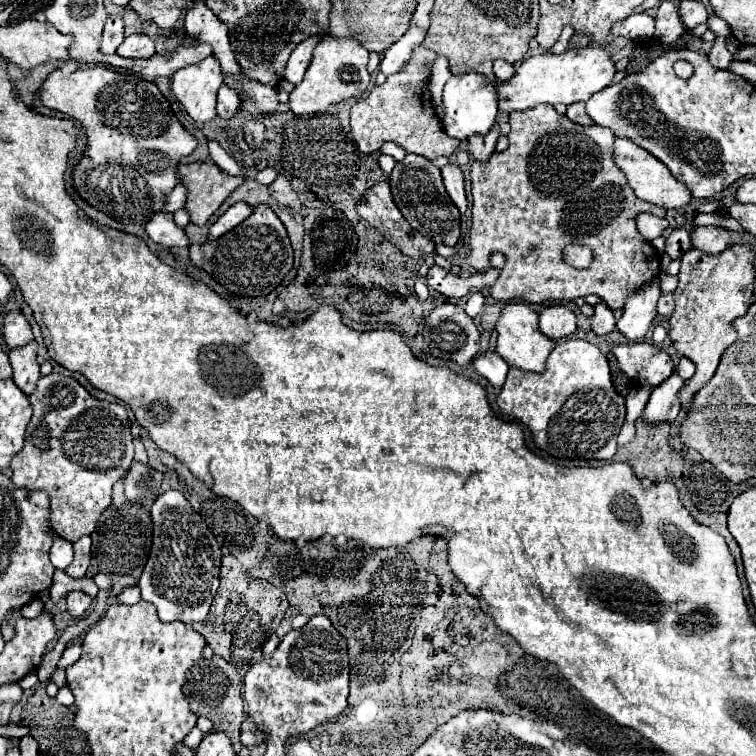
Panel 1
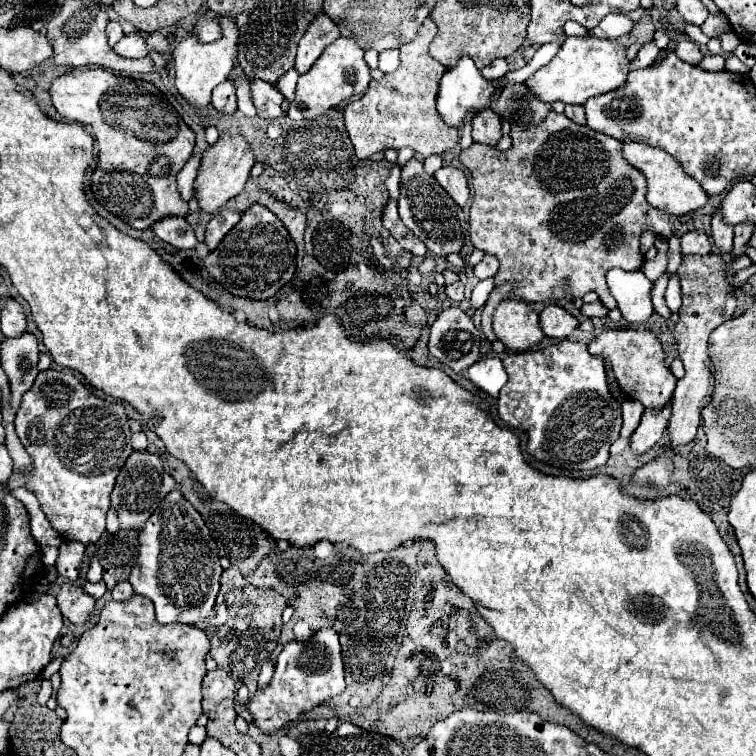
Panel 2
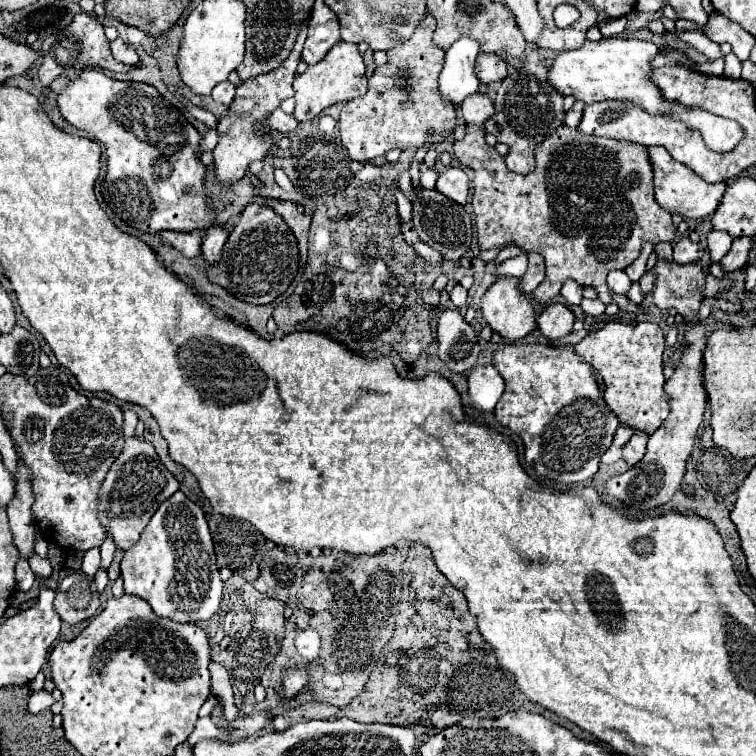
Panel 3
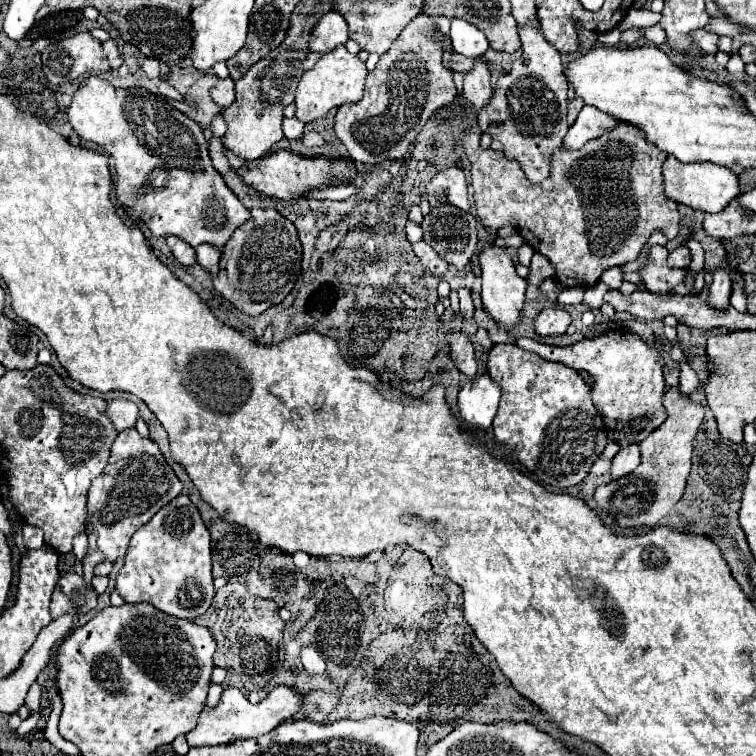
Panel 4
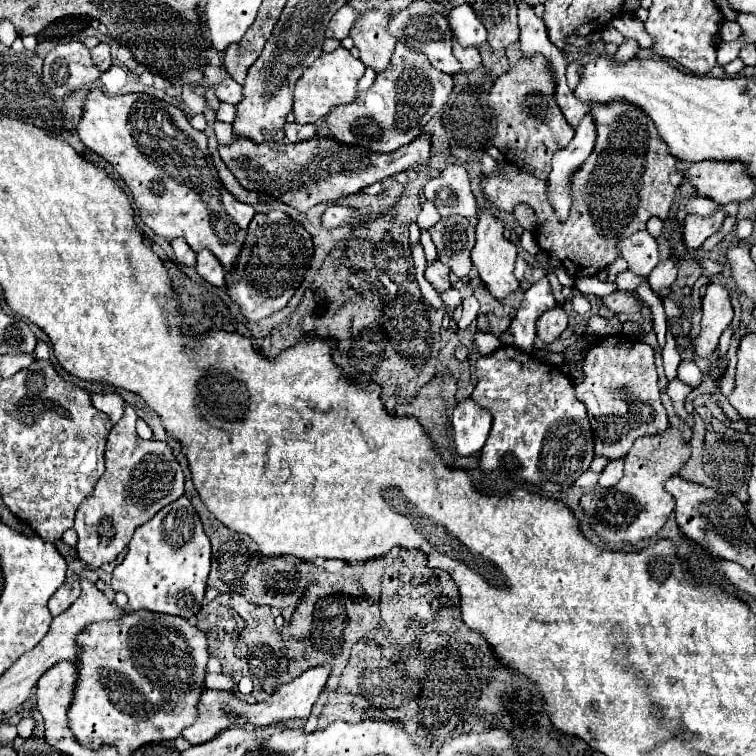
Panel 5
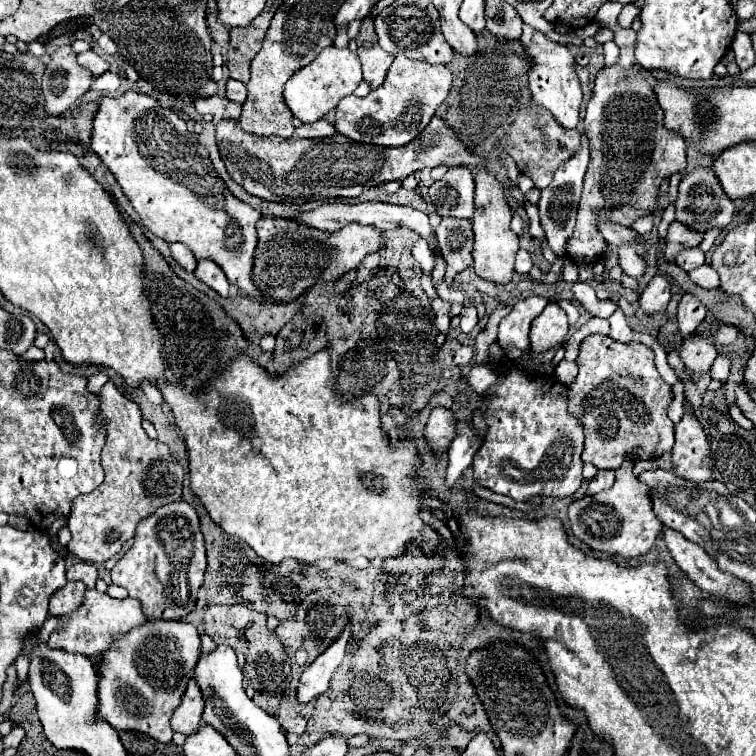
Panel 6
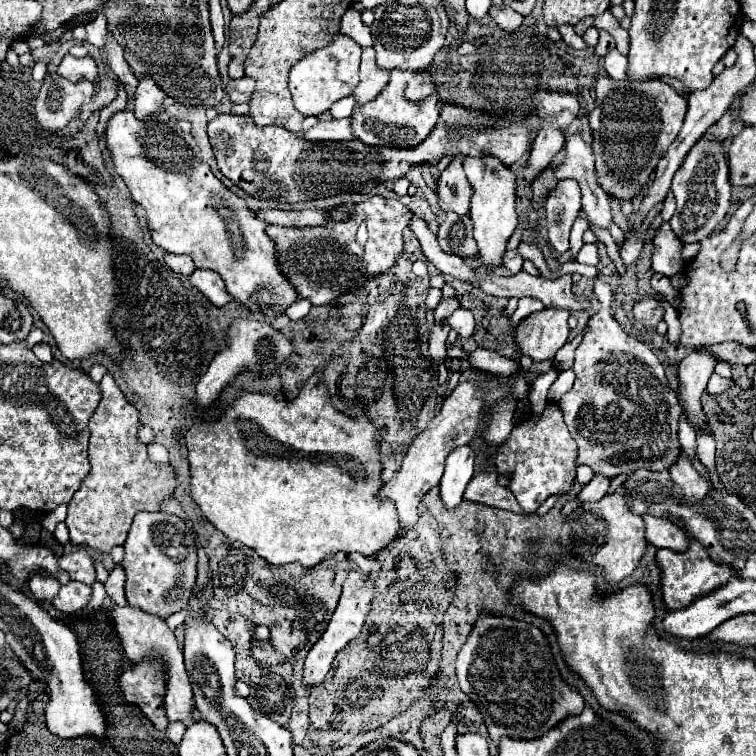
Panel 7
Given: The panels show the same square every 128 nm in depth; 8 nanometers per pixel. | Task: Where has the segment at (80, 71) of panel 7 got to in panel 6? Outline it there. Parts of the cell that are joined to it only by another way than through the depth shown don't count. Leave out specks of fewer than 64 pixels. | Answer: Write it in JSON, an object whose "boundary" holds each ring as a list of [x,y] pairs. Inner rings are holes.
{"boundary":[[[88,50],[88,52],[84,52],[84,54],[78,54],[78,56],[76,56],[76,62],[78,62],[82,68],[88,68],[94,76],[100,76],[100,74],[104,74],[104,72],[110,68],[110,64],[108,64],[104,58],[100,58],[96,52],[92,52],[92,50]]]}

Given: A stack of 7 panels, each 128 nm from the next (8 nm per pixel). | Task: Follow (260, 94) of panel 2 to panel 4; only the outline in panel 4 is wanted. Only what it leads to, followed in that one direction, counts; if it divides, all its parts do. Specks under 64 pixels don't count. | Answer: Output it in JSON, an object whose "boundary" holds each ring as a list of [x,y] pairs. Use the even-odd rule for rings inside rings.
{"boundary":[[[284,118],[284,124],[282,124],[282,128],[284,128],[284,136],[288,138],[288,140],[298,140],[302,134],[304,134],[304,122],[300,122],[300,120],[296,120],[296,118]]]}

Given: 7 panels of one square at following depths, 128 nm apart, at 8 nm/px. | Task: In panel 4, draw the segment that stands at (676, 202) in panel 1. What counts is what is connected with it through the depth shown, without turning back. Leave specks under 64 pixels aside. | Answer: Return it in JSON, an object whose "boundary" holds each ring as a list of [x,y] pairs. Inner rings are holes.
{"boundary":[[[668,156],[664,162],[664,192],[668,198],[686,204],[690,208],[698,208],[704,212],[720,212],[722,208],[728,206],[730,200],[740,196],[740,182],[738,176],[724,168],[716,166],[710,162],[692,162],[692,164],[682,164],[674,156]]]}

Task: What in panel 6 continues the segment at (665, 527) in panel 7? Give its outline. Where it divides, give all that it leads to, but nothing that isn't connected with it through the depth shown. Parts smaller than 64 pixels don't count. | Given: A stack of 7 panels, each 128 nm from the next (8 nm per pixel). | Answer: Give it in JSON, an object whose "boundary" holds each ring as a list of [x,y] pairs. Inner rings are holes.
{"boundary":[[[672,528],[662,530],[662,540],[666,542],[666,548],[670,550],[676,564],[704,592],[714,596],[724,596],[740,604],[746,604],[746,600],[750,600],[748,588],[744,588],[746,582],[736,576],[720,572],[716,560],[710,558],[704,548],[686,540],[680,532]]]}

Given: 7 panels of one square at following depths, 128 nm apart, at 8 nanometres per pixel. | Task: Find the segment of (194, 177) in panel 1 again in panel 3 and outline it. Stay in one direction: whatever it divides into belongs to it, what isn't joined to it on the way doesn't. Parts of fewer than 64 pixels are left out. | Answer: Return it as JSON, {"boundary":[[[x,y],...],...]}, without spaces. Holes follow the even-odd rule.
{"boundary":[[[310,16],[304,18],[304,24],[300,28],[300,34],[296,38],[296,44],[294,44],[290,56],[284,62],[280,62],[280,66],[276,70],[244,80],[238,86],[234,102],[230,104],[230,112],[218,122],[218,144],[214,148],[214,164],[216,164],[216,170],[218,170],[220,182],[228,184],[228,182],[234,182],[234,180],[242,178],[248,170],[248,164],[254,162],[254,160],[262,160],[268,154],[268,150],[272,148],[274,134],[270,132],[270,128],[266,128],[262,134],[256,134],[254,124],[256,122],[266,124],[268,114],[272,110],[276,110],[282,100],[294,96],[292,82],[294,82],[294,76],[296,76],[296,64],[302,56],[302,46],[304,46],[306,30],[308,30],[308,18]]]}

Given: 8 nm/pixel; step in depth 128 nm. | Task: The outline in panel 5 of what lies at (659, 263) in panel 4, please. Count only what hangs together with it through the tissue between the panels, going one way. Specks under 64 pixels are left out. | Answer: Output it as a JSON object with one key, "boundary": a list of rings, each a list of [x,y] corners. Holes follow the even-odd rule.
{"boundary":[[[646,230],[634,232],[632,236],[620,240],[618,248],[620,256],[628,262],[628,268],[634,274],[650,276],[658,264],[658,244]]]}

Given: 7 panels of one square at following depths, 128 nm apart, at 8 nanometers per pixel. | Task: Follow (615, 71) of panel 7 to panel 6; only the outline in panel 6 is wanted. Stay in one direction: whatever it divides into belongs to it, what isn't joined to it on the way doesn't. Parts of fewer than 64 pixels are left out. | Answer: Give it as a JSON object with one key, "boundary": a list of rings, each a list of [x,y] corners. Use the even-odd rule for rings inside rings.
{"boundary":[[[612,40],[604,44],[604,58],[606,58],[606,66],[618,64],[618,46]]]}

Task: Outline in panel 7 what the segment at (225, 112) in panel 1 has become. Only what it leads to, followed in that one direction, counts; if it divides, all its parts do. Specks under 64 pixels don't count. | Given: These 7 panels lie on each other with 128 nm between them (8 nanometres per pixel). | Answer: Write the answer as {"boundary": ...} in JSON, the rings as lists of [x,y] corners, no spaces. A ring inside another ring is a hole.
{"boundary":[[[244,76],[238,80],[230,80],[226,86],[226,94],[234,104],[242,104],[242,102],[248,102],[252,98],[254,86],[256,86],[256,80]]]}

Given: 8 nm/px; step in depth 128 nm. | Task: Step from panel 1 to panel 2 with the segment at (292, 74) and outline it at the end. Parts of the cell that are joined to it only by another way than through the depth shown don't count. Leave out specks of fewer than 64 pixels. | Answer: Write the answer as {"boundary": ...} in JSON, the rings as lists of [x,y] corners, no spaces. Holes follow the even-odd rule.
{"boundary":[[[326,14],[316,16],[310,22],[306,34],[302,36],[302,40],[298,44],[294,68],[300,74],[308,72],[312,68],[312,64],[320,58],[320,54],[324,52],[324,48],[330,46],[338,36],[340,36],[340,30],[336,28],[336,24]]]}

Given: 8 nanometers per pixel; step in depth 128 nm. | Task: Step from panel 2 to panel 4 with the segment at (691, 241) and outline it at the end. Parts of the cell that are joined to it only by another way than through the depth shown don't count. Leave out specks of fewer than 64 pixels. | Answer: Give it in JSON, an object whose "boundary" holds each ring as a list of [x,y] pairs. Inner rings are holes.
{"boundary":[[[680,246],[674,252],[670,252],[670,256],[668,256],[670,268],[688,268],[688,264],[690,264],[690,252],[686,246]]]}

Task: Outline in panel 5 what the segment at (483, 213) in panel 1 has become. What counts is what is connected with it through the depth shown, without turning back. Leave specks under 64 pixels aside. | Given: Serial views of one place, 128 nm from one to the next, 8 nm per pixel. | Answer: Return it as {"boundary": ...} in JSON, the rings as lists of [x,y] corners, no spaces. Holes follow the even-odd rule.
{"boundary":[[[616,100],[612,104],[590,104],[590,114],[596,120],[598,138],[592,154],[572,178],[572,212],[566,222],[558,222],[558,218],[554,216],[546,196],[546,182],[516,168],[514,164],[506,162],[502,166],[500,176],[484,176],[482,180],[482,190],[486,198],[494,202],[496,208],[512,212],[518,202],[524,202],[538,214],[538,224],[534,230],[538,246],[550,256],[558,258],[574,280],[584,276],[594,276],[600,270],[604,270],[608,264],[612,264],[620,256],[616,248],[618,240],[634,234],[636,230],[644,230],[650,216],[658,216],[660,220],[666,220],[672,204],[674,188],[684,178],[684,172],[676,168],[680,160],[668,152],[668,148],[664,146],[664,140],[660,140],[656,132],[656,126],[652,124],[652,120],[648,120],[648,116],[644,116],[644,112],[640,112],[640,108],[636,108],[634,104],[628,104],[626,100]]]}

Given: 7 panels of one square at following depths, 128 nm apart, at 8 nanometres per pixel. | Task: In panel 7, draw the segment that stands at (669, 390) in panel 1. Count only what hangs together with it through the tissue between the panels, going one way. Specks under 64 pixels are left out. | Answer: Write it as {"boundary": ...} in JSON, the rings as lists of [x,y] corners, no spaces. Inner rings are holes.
{"boundary":[[[594,476],[594,478],[578,492],[576,498],[578,498],[580,502],[600,500],[600,498],[606,494],[608,486],[610,486],[610,478],[606,478],[606,476]]]}

